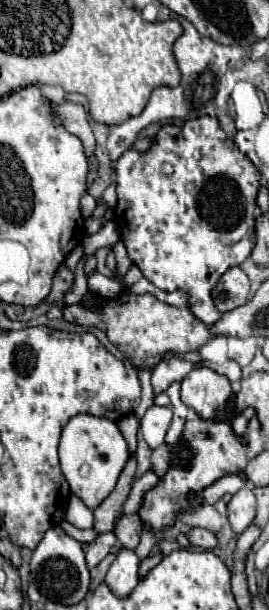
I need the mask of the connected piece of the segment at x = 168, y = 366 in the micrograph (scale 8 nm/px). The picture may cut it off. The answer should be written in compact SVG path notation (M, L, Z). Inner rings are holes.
M173 357L169 361L161 361L155 369L153 369L153 377L151 377L151 385L153 385L153 393L159 395L163 391L167 391L167 387L173 381L181 381L195 365L187 363L179 357Z

